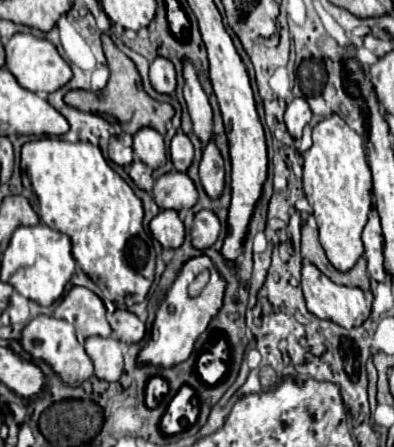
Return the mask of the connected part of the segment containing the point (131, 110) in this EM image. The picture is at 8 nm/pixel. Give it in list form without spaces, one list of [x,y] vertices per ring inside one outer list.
[[[102,34],[102,44],[104,44],[104,54],[108,60],[108,68],[110,68],[110,80],[106,84],[104,90],[100,92],[84,92],[84,90],[70,90],[64,100],[68,106],[74,106],[78,110],[86,110],[86,112],[94,112],[106,120],[116,120],[124,132],[128,134],[136,134],[140,128],[150,126],[154,130],[158,130],[160,134],[166,134],[166,124],[170,122],[170,118],[174,116],[174,108],[170,104],[162,104],[152,100],[144,90],[142,90],[142,80],[140,74],[134,66],[134,62],[112,42],[112,38],[108,34]]]

